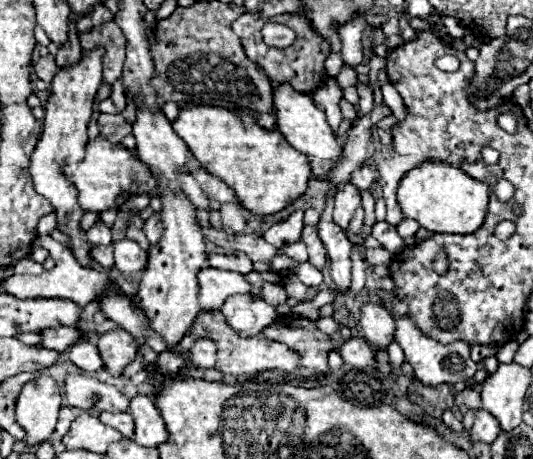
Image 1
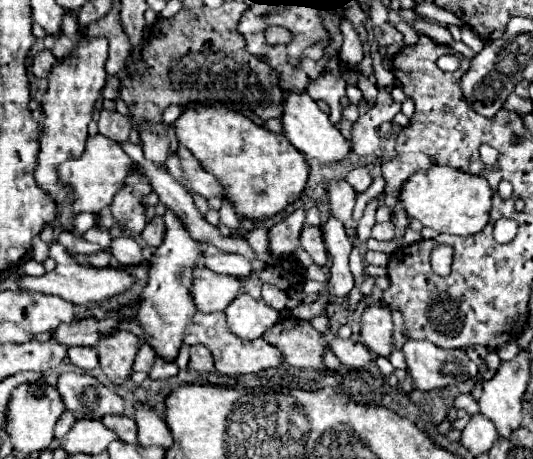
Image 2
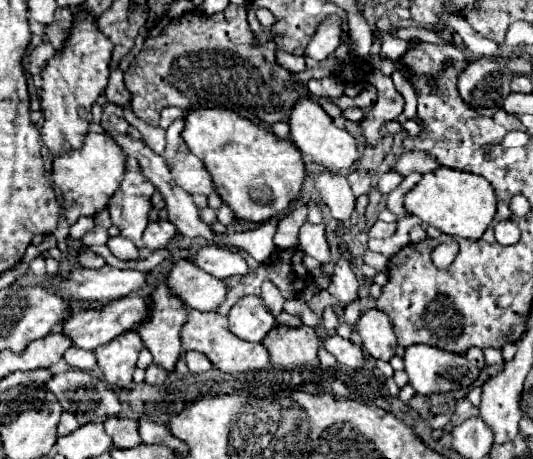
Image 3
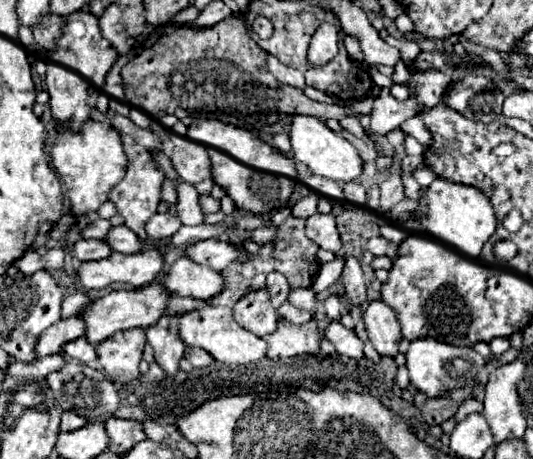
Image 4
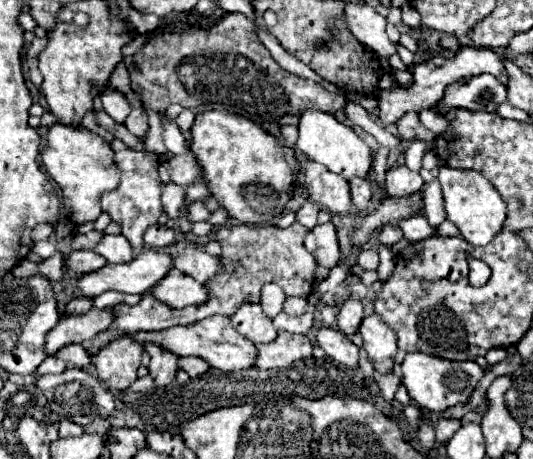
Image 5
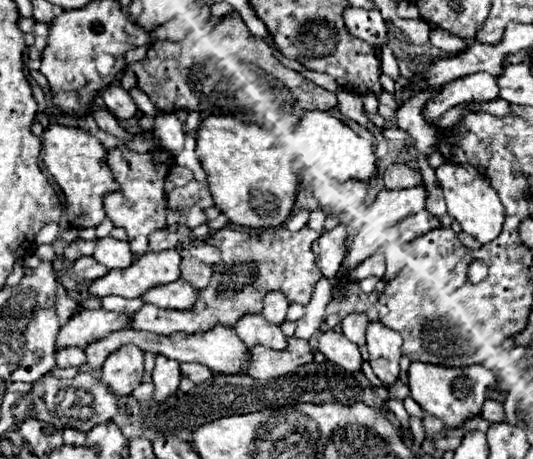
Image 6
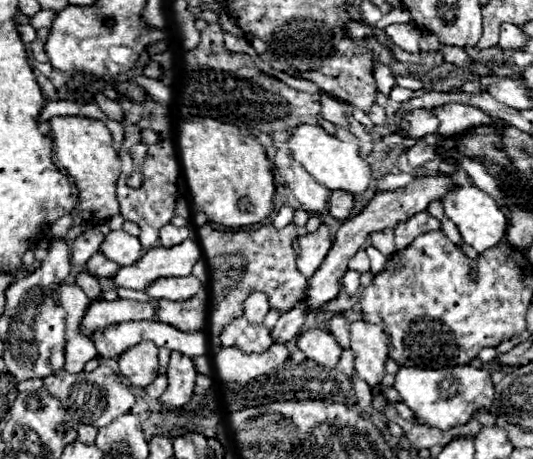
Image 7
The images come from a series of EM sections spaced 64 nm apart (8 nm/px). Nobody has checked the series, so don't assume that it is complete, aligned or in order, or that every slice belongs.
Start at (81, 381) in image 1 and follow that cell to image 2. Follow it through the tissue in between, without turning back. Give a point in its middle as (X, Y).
(82, 395)

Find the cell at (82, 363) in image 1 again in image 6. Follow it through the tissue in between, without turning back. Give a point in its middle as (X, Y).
(66, 358)

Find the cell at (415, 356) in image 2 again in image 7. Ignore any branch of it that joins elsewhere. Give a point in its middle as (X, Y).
(445, 397)

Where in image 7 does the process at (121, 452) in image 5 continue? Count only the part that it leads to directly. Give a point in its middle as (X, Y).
(161, 450)

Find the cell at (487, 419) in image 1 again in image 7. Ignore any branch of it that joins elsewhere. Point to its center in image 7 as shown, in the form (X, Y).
(456, 458)

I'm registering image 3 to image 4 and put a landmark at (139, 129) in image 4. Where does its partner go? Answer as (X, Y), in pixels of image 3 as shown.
(134, 139)

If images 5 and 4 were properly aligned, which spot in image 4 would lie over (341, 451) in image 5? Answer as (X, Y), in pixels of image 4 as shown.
(343, 446)

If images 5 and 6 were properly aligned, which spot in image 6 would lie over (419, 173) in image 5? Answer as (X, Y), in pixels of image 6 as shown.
(415, 169)

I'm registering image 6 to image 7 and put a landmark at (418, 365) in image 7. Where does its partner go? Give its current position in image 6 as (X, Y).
(434, 368)

